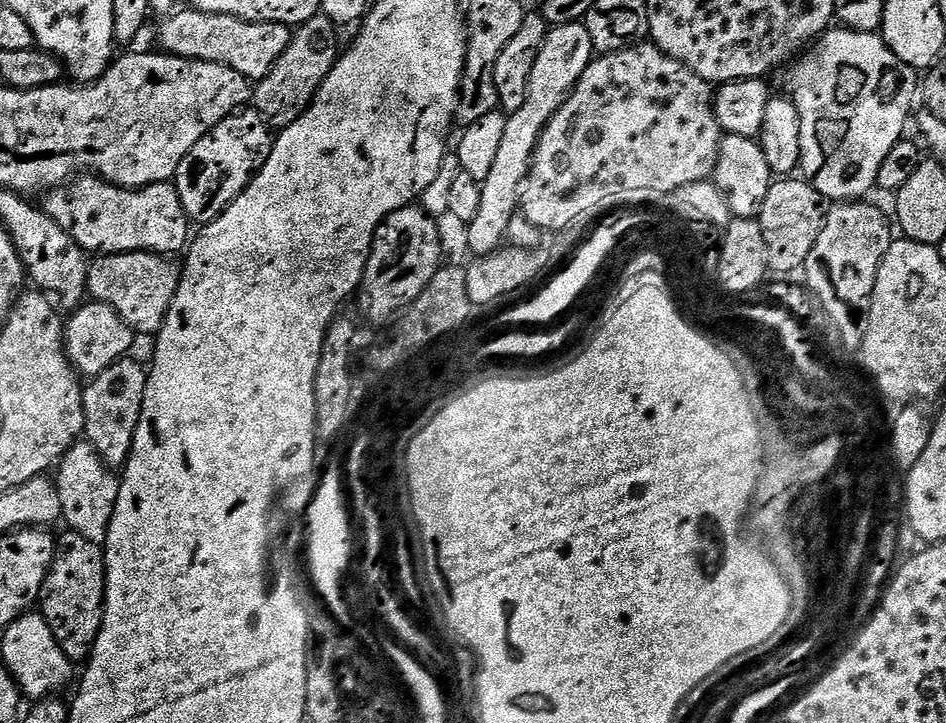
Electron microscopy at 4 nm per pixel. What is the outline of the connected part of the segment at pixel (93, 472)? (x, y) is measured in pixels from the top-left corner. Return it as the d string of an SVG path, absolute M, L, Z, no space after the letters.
M86 440L77 441L57 465L54 483L59 494L63 523L90 542L103 545L109 530L110 518L117 505L119 477L105 464Z

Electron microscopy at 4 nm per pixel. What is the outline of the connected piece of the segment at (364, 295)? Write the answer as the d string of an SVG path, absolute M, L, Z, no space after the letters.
M409 206L398 210L394 214L390 214L378 226L378 230L372 239L370 258L366 262L366 270L362 274L362 282L358 289L360 312L366 319L389 319L388 321L391 321L397 313L408 308L426 290L426 286L430 284L430 280L434 278L436 272L442 267L440 255L443 254L444 248L440 245L440 228L436 224L439 223L433 217L429 216L423 208Z

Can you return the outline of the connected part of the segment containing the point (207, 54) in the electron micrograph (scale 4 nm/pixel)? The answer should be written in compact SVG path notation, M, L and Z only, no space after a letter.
M181 10L163 17L160 23L160 44L169 56L181 56L183 60L218 62L238 70L249 82L259 82L270 74L274 62L282 58L286 46L290 46L293 29L287 24L274 22L250 22L239 20L230 14L214 14Z

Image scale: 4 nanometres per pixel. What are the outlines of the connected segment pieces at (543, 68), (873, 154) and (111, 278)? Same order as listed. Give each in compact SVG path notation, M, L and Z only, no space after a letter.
M575 20L569 24L554 24L549 27L542 42L542 50L538 50L534 70L530 74L530 90L526 94L526 102L522 102L519 110L507 113L506 130L502 133L502 143L494 166L480 186L482 206L479 207L474 222L466 225L468 248L473 252L473 257L489 256L505 243L510 222L518 215L520 188L528 177L542 130L546 130L550 118L566 102L578 78L586 74L586 66L590 66L596 55L590 30L586 30L583 22Z
M843 26L833 27L831 30L819 37L787 69L788 72L788 89L787 95L794 102L794 106L798 110L798 118L800 119L800 168L803 175L814 186L814 190L818 190L818 194L822 194L825 201L828 202L856 202L864 196L868 191L876 188L876 179L878 178L878 166L882 166L882 162L886 159L886 154L890 154L890 150L894 150L894 146L905 135L904 127L908 124L908 115L912 112L912 103L918 100L918 76L910 66L906 66L898 59L896 55L888 49L887 42L884 41L883 35L875 32L855 32Z
M113 252L97 255L88 265L87 295L95 303L114 309L132 327L133 333L155 337L164 325L170 302L174 302L174 294L178 290L182 268L179 263L171 264L172 262L169 257L158 256L154 252Z

